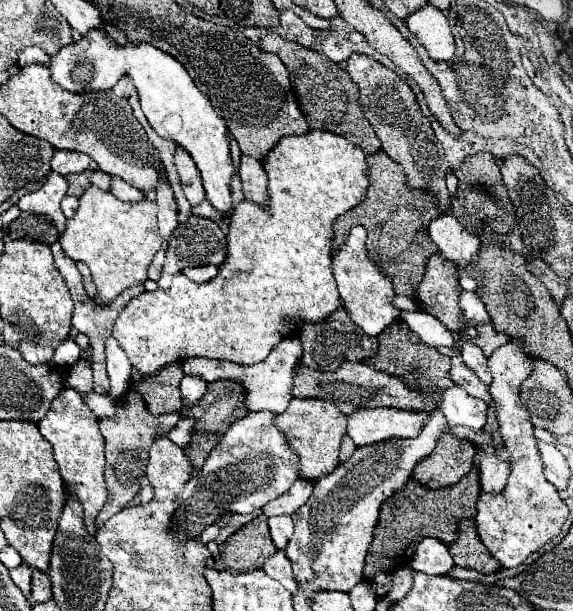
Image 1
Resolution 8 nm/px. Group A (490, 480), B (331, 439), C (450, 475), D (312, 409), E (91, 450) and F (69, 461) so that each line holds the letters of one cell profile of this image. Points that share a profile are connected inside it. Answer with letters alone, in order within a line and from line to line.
A
B D
C
E F

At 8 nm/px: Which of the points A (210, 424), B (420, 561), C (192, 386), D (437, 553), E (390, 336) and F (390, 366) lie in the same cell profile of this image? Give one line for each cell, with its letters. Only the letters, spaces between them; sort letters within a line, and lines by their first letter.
A
B D
C
E F

